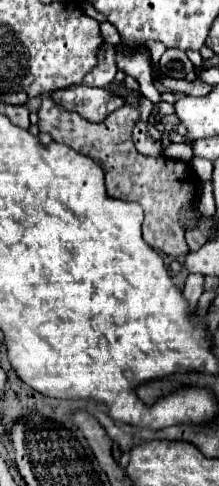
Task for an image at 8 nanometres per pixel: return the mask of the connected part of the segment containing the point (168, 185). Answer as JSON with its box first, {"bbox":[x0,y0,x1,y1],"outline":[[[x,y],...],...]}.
{"bbox":[38,96,198,256],"outline":[[[50,96],[42,100],[42,106],[38,110],[40,132],[48,132],[54,142],[66,144],[80,154],[92,158],[98,162],[106,172],[106,194],[110,198],[126,200],[126,202],[138,202],[144,208],[144,224],[142,224],[142,236],[148,246],[160,248],[166,256],[172,256],[176,250],[176,256],[186,256],[190,250],[184,240],[184,228],[178,218],[178,210],[186,204],[192,204],[198,190],[198,178],[194,176],[192,168],[184,162],[170,160],[170,158],[148,158],[138,154],[132,142],[132,128],[138,120],[138,110],[124,104],[116,112],[110,112],[102,122],[92,124],[86,118],[82,118],[78,112],[68,112],[62,106],[54,104]]]}

